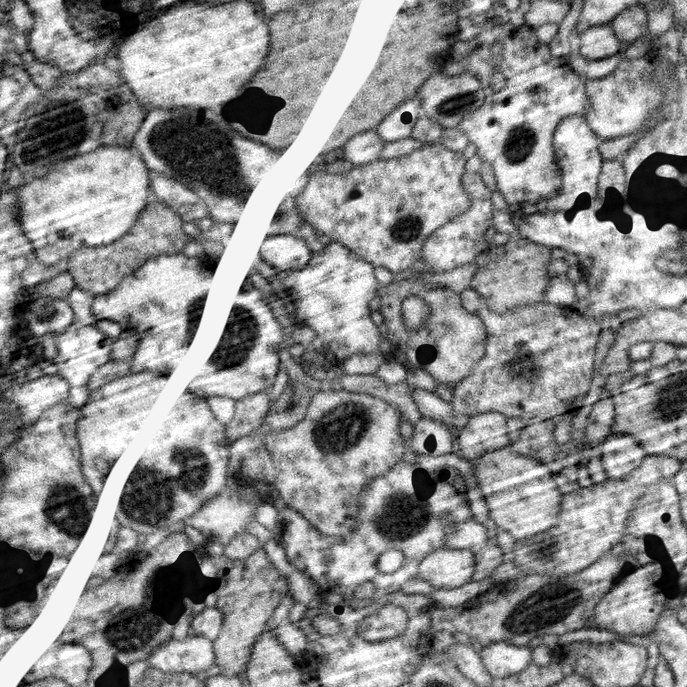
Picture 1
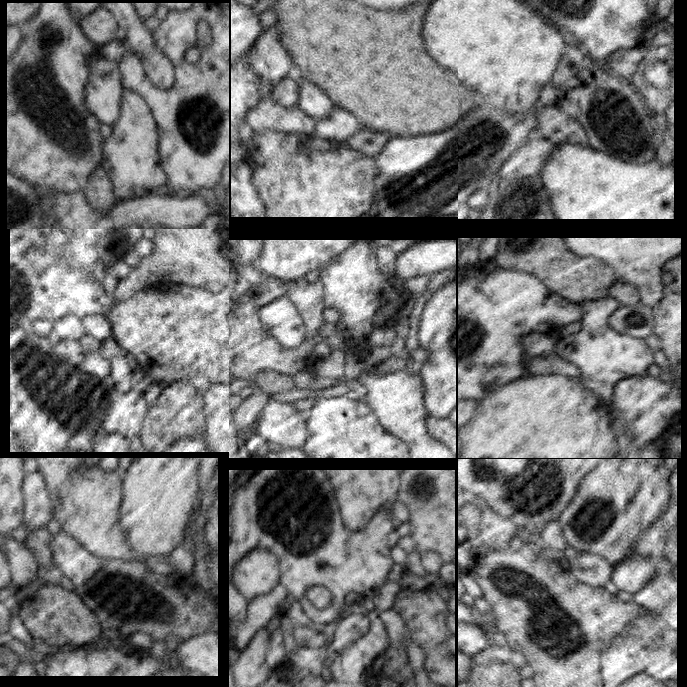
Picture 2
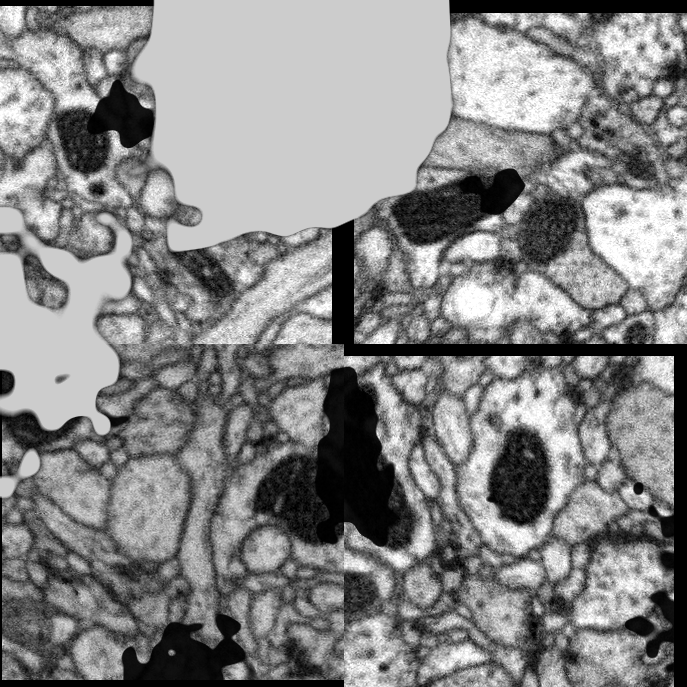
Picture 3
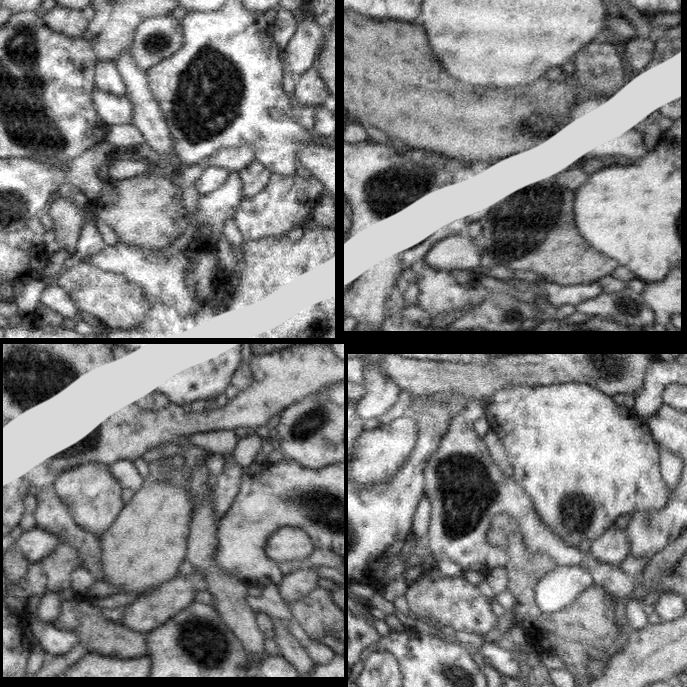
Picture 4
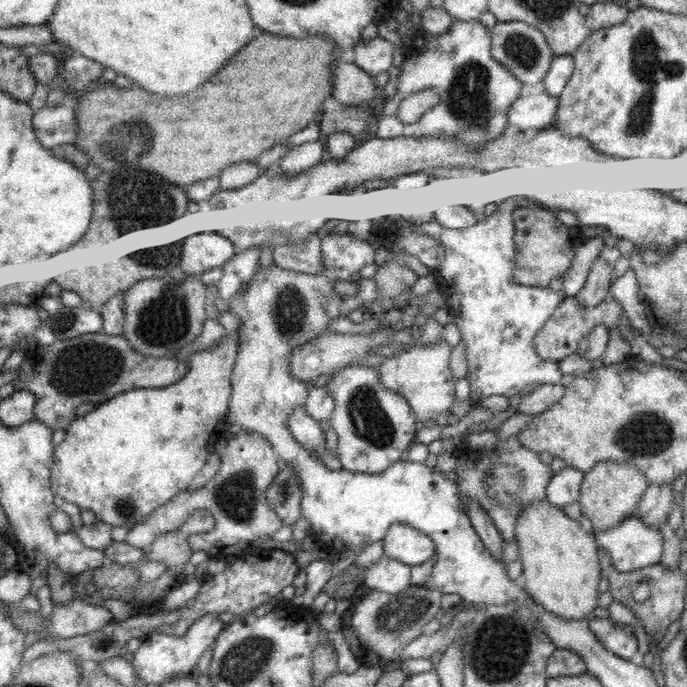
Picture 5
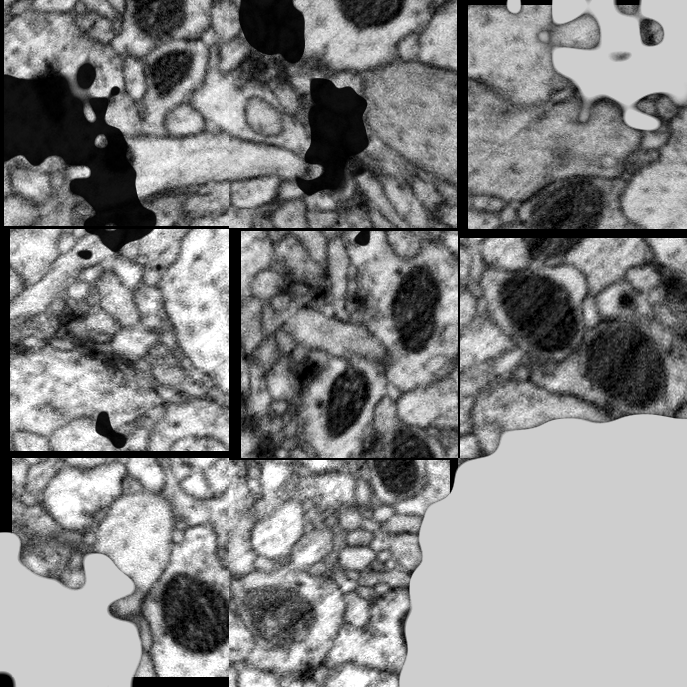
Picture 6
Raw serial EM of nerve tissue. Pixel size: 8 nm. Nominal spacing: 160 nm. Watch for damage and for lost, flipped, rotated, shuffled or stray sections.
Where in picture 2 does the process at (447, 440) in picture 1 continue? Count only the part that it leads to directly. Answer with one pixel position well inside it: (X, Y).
(280, 421)

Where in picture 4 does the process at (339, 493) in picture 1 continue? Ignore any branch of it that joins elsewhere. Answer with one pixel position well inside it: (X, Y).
(379, 452)

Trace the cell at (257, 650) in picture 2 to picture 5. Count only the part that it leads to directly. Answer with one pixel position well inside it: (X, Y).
(388, 575)

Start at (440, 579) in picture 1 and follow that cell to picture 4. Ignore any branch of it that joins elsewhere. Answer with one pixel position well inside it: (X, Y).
(290, 545)

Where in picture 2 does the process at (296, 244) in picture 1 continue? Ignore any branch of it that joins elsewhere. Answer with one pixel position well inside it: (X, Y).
(425, 259)

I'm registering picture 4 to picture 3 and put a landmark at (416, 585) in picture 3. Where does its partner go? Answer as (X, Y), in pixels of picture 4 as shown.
(59, 198)

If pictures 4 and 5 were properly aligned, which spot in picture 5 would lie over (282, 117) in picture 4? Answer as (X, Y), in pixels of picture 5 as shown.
(399, 125)

